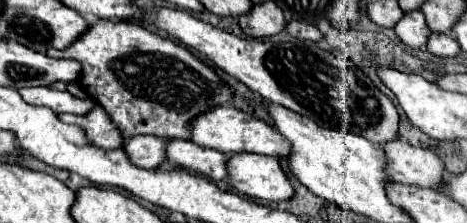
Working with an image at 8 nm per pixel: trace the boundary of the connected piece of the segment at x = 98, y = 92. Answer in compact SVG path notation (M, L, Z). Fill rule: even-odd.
M99 21L83 33L73 45L69 45L63 51L49 49L49 57L53 59L77 59L83 65L83 75L79 79L79 85L87 89L91 99L107 109L111 119L123 129L123 137L135 137L135 135L157 135L157 137L173 137L173 139L191 139L191 131L187 125L199 117L201 113L207 113L209 109L215 109L219 105L227 105L231 97L235 95L235 89L227 85L213 67L205 65L197 55L193 55L187 47L165 39L157 33L151 33L143 25L137 23L111 23L111 21Z

